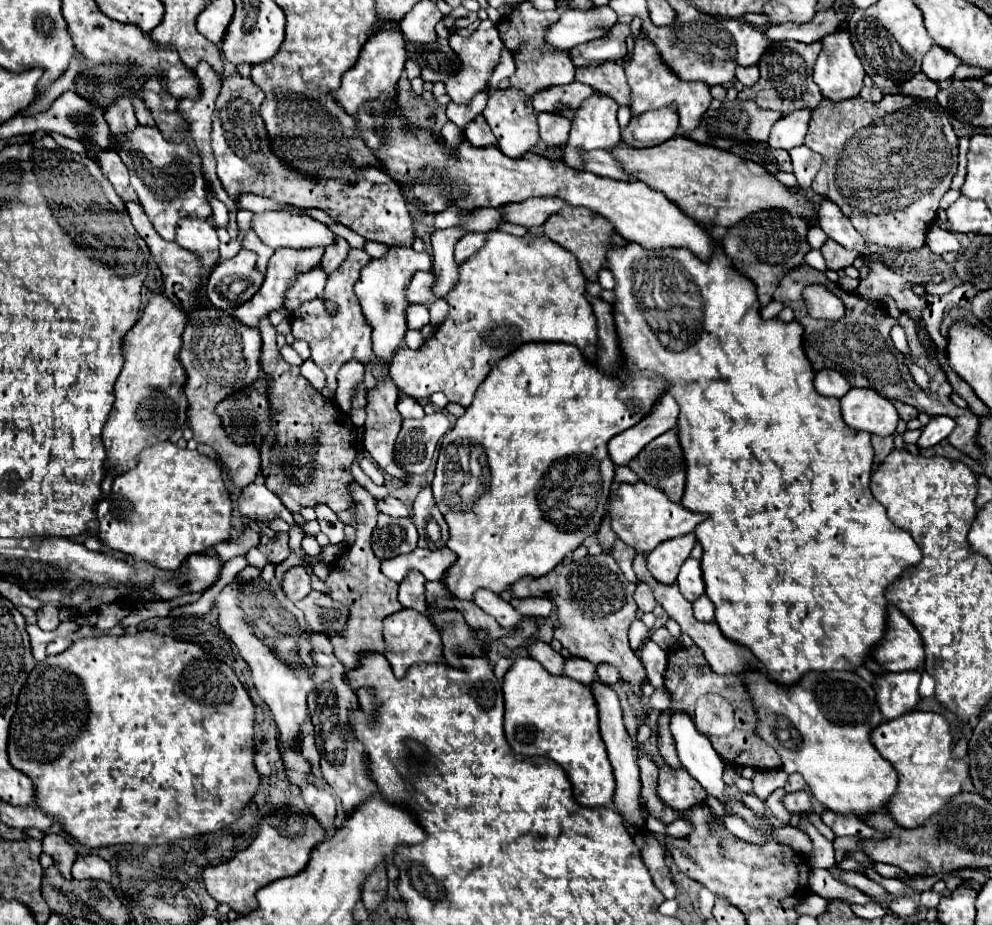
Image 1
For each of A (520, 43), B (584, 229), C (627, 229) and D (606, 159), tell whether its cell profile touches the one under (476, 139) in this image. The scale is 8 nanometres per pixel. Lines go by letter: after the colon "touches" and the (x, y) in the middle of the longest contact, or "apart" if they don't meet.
A: apart
B: apart
C: touches (479, 146)
D: apart

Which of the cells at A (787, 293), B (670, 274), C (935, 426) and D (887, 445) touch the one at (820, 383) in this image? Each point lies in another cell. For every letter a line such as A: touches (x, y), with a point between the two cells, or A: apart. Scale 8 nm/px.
A: touches (839, 374)
B: touches (822, 394)
C: apart
D: apart

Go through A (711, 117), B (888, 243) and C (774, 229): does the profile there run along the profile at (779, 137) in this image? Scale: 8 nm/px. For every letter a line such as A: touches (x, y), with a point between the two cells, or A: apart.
A: touches (771, 128)
B: touches (808, 126)
C: apart

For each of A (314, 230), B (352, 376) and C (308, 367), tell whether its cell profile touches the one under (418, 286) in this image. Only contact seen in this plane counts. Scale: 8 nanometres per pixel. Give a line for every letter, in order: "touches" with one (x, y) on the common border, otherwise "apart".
A: apart
B: apart
C: apart

